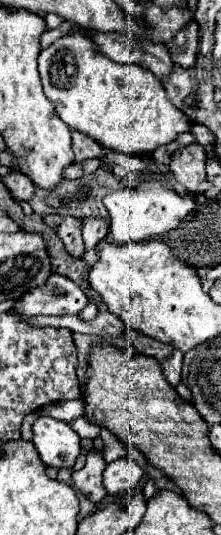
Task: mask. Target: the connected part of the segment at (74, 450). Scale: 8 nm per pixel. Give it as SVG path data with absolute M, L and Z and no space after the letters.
M40 416L34 426L34 446L44 462L44 466L72 468L80 454L80 436L70 424Z

